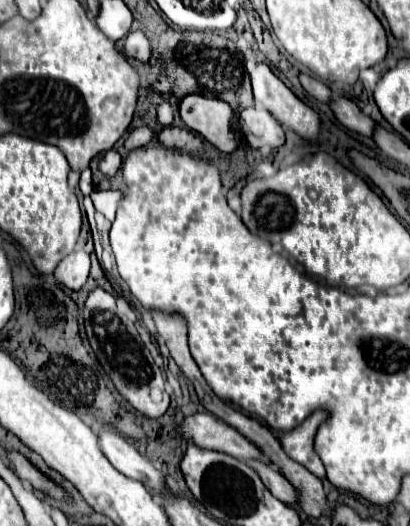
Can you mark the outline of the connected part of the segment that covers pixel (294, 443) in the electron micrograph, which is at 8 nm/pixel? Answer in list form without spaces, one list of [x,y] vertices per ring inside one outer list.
[[[317,409],[311,417],[307,417],[297,429],[289,431],[289,433],[277,433],[277,437],[281,439],[283,443],[283,449],[285,453],[301,463],[305,469],[309,469],[313,475],[317,477],[325,477],[325,469],[323,469],[323,463],[321,459],[317,457],[317,453],[314,451],[314,437],[315,431],[319,429],[321,423],[325,423],[329,419],[329,413],[325,409]]]

